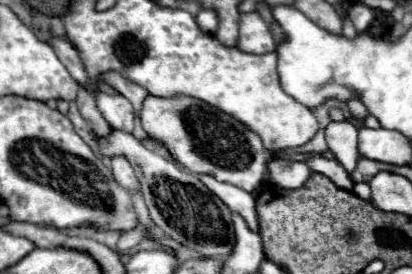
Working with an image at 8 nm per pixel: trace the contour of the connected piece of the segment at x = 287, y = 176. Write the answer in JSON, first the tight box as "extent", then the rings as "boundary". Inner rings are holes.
{"extent":[269,159,315,189],"boundary":[[[273,159],[269,163],[269,173],[271,173],[271,183],[283,189],[291,189],[293,185],[303,185],[309,175],[315,171],[307,163],[291,163],[283,159]]]}

